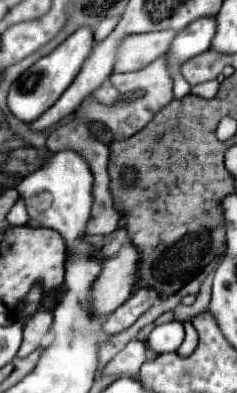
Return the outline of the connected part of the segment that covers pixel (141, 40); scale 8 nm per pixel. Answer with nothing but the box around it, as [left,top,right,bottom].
[114,30,174,72]

